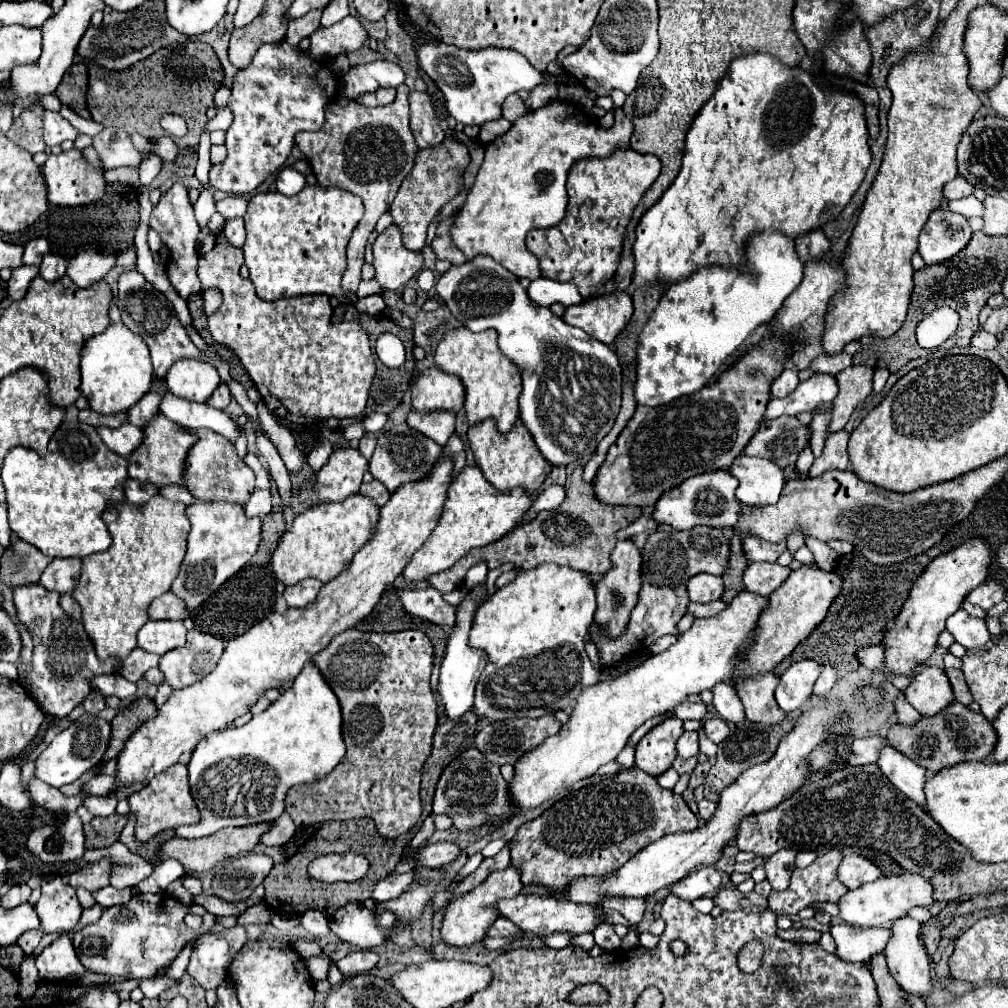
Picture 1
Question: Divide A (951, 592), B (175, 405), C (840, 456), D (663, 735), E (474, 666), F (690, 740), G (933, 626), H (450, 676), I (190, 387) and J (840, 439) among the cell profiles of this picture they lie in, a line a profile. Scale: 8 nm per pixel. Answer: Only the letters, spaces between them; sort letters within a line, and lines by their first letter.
A G
B
C J
D
E H
F
I

